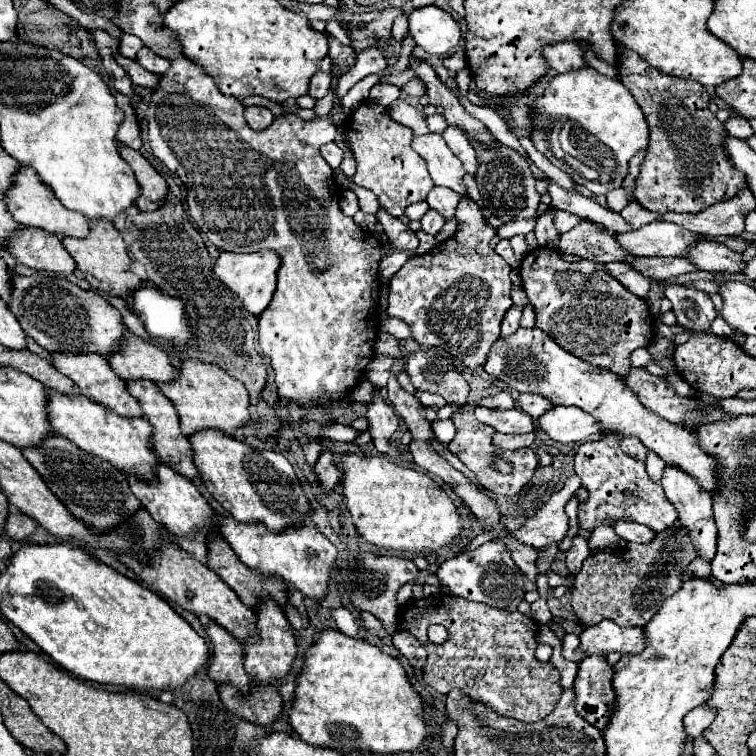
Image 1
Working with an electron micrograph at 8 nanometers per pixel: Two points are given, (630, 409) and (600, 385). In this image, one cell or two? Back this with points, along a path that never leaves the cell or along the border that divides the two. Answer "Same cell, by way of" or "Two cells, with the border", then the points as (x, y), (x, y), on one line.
Same cell, by way of (616, 394)

